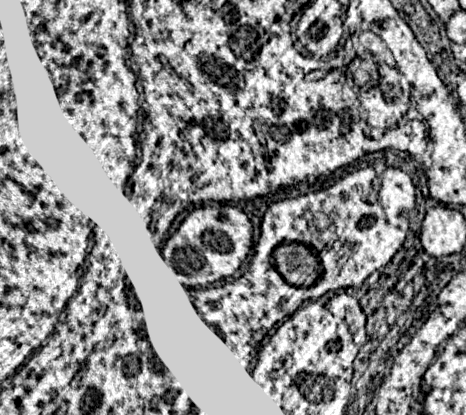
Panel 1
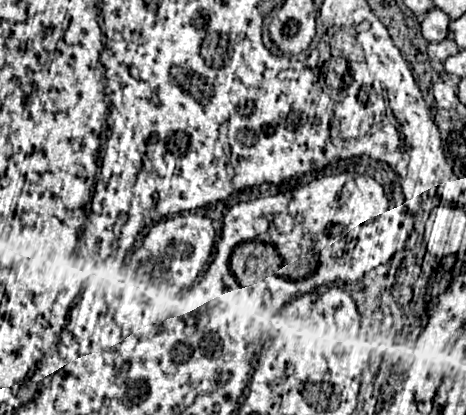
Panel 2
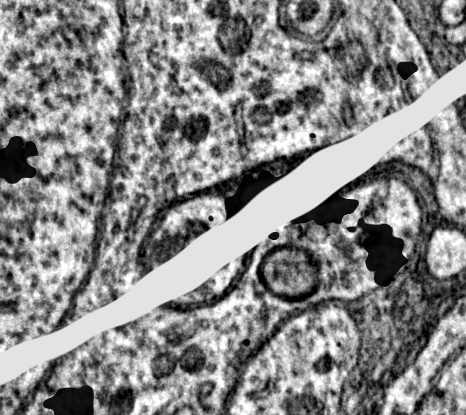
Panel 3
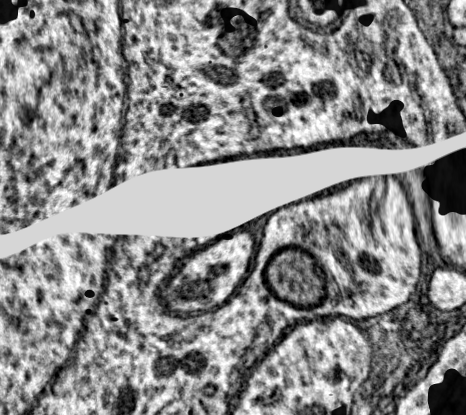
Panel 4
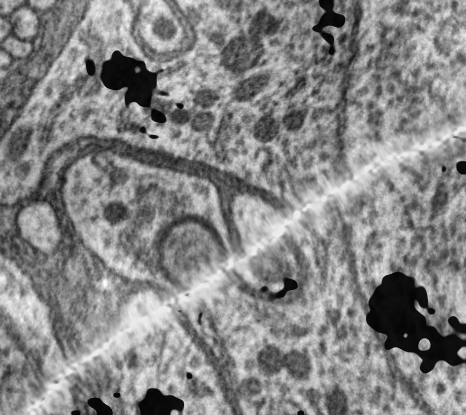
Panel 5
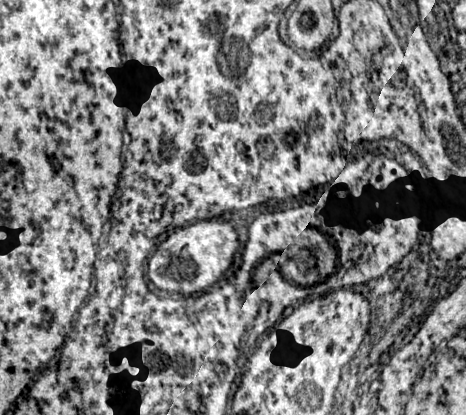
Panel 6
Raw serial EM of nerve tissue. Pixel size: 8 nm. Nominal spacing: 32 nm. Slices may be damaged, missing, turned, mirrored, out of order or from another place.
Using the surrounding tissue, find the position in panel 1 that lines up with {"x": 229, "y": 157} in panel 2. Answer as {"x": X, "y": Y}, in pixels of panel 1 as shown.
{"x": 267, "y": 152}

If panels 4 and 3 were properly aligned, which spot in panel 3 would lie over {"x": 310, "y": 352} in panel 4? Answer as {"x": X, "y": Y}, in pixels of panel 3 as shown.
{"x": 302, "y": 342}

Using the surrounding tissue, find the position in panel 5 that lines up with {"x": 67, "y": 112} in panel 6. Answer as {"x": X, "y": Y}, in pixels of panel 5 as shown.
{"x": 402, "y": 83}

